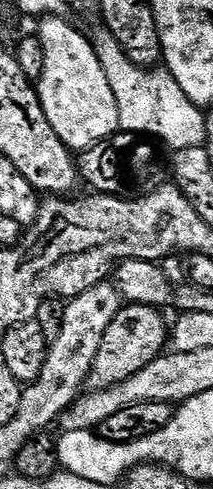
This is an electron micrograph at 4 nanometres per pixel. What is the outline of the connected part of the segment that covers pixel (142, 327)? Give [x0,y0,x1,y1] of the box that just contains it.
[86,304,169,389]

